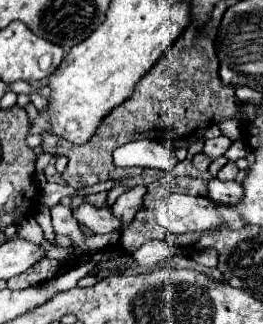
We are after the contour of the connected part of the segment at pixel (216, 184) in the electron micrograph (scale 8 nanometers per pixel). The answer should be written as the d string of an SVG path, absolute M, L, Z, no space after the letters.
M212 179L212 181L208 183L208 195L210 195L212 201L236 205L236 203L240 203L240 199L244 197L244 189L242 189L242 185L236 183L236 181Z

